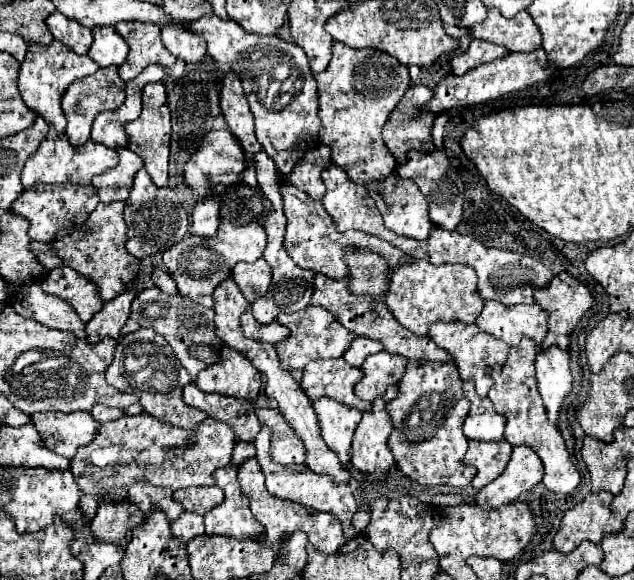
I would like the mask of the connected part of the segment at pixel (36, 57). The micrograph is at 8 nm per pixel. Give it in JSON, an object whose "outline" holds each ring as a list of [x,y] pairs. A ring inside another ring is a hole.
{"outline":[[[53,40],[49,46],[33,44],[29,46],[29,52],[19,70],[21,100],[39,116],[43,116],[47,124],[51,124],[55,130],[65,130],[65,116],[61,110],[63,92],[71,82],[75,82],[81,76],[89,76],[97,72],[97,68],[99,68],[97,62],[93,62],[89,56],[77,56],[69,46],[65,46],[59,40]]]}

